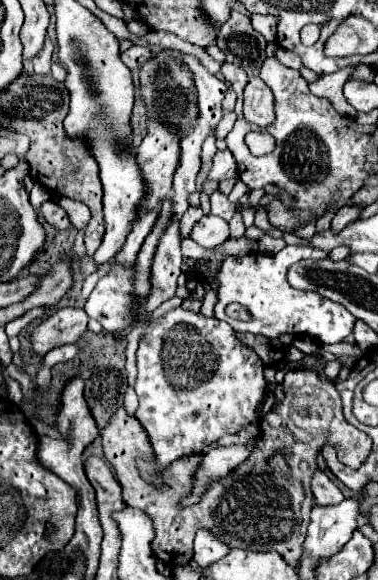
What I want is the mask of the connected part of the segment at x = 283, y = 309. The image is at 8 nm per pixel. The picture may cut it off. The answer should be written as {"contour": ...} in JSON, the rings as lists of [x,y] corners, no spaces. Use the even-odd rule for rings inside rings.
{"contour":[[[285,246],[279,254],[245,254],[245,256],[229,256],[221,270],[217,272],[219,286],[219,302],[215,306],[215,318],[225,320],[237,332],[251,332],[269,338],[277,338],[281,334],[307,334],[317,338],[321,344],[337,344],[343,342],[355,326],[355,316],[349,314],[341,304],[331,302],[317,292],[295,290],[287,284],[287,270],[293,262],[301,258],[325,258],[327,254],[317,248],[299,248]],[[239,302],[253,314],[253,320],[241,322],[229,318],[225,314],[227,304]]]}

